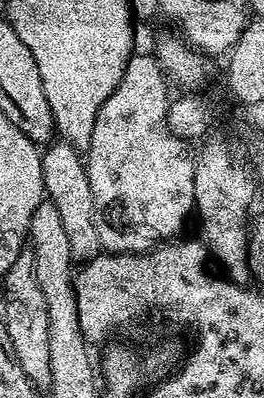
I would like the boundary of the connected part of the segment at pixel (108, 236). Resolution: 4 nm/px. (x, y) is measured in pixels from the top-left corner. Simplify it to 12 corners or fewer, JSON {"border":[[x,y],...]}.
{"border":[[131,54],[84,151],[103,252],[177,240],[195,152]]}

